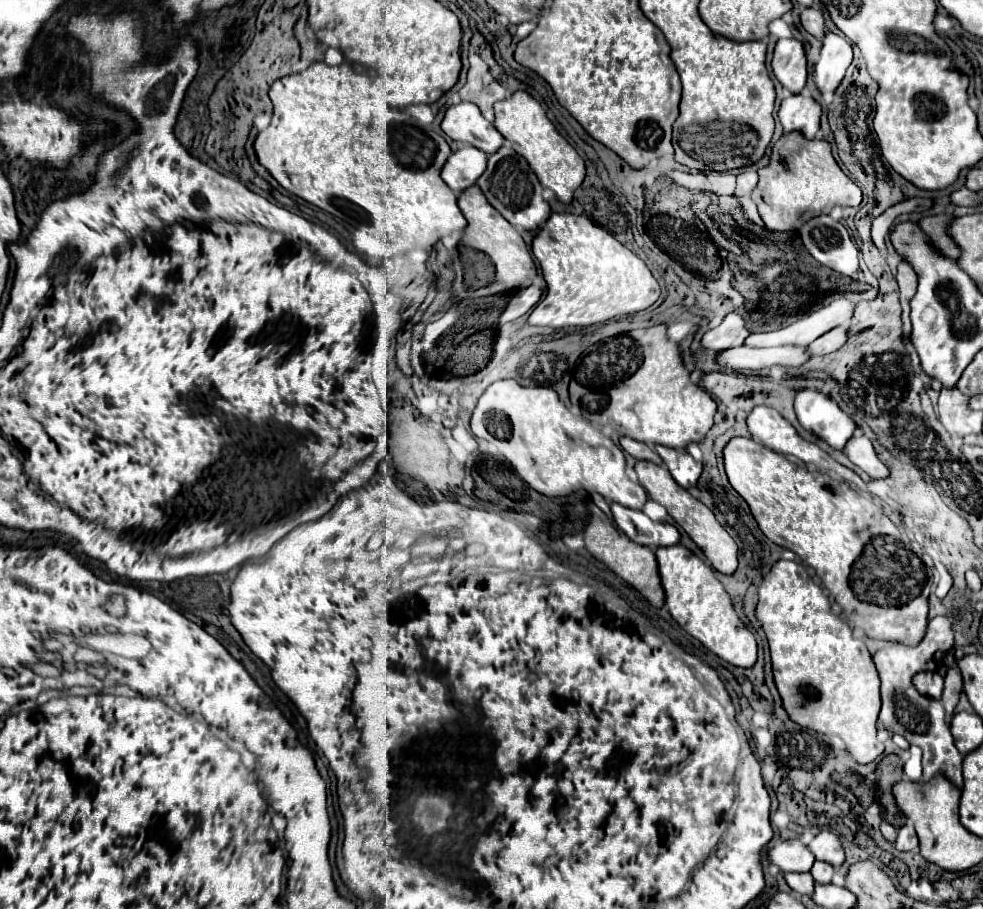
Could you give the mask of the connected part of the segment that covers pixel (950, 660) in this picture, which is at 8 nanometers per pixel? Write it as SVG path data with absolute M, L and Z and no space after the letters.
M950 652L946 656L946 666L948 669L946 678L944 678L946 684L944 684L944 694L942 694L940 702L946 708L946 722L950 726L952 716L954 716L954 708L956 708L956 704L960 700L960 692L962 692L962 677L959 668L956 666L954 652Z

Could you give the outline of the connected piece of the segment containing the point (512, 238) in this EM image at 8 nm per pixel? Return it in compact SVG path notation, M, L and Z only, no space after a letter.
M470 186L470 190L464 190L462 196L458 198L458 206L460 206L464 218L468 220L468 226L466 226L460 242L464 246L486 252L496 266L496 280L492 284L488 284L486 288L472 292L472 296L474 298L492 296L492 294L500 294L500 292L510 292L514 288L530 286L532 280L536 278L536 264L534 264L532 256L528 254L528 248L526 248L522 236L518 234L518 230L498 210L494 210L488 204L486 196L482 194L482 190L478 186Z

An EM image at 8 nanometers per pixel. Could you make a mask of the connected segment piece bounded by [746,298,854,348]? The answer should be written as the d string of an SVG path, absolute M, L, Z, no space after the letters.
M838 298L830 306L804 316L802 320L798 320L796 324L790 324L788 328L750 336L746 340L746 346L750 348L768 348L768 346L786 346L786 344L806 346L810 340L822 336L834 326L848 322L852 316L852 310L854 310L852 302L848 302L846 298Z

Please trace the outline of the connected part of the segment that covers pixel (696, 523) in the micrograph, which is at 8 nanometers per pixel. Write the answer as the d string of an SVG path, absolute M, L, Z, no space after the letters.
M638 460L636 462L636 474L638 474L638 482L644 486L648 496L654 502L662 504L668 510L668 514L676 520L676 524L686 530L686 534L702 548L704 556L710 560L714 570L718 570L722 574L732 574L736 570L736 566L738 566L738 546L736 546L734 538L716 520L712 510L708 506L704 506L700 500L696 500L688 490L678 486L666 466L658 466L654 462Z

